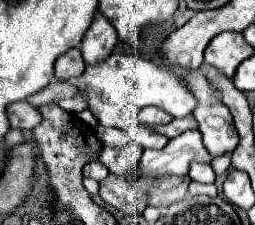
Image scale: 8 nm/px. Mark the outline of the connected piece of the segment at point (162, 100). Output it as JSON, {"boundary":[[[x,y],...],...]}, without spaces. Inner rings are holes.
{"boundary":[[[110,54],[100,64],[88,64],[84,74],[76,78],[76,86],[88,100],[90,112],[100,120],[102,126],[128,128],[136,114],[144,106],[156,106],[174,118],[190,114],[196,106],[196,98],[186,90],[186,86],[176,78],[176,74],[156,66],[138,54]]]}

